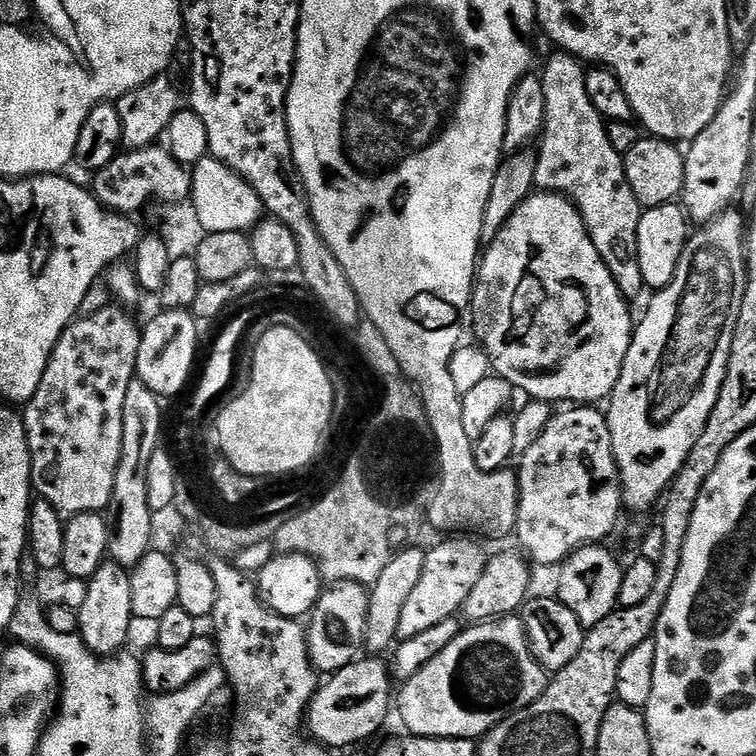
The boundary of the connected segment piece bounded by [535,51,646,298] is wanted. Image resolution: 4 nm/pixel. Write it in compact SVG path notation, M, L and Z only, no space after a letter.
M557 51L555 55L542 71L546 118L538 144L535 187L545 192L559 192L575 204L614 282L625 297L633 298L646 288L636 257L642 206L624 177L624 157L611 145L608 124L600 112L594 110L590 94L586 94L585 65L567 52Z

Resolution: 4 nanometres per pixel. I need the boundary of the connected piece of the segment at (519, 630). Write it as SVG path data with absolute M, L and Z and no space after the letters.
M519 615L501 616L498 620L486 620L465 627L414 678L403 681L398 692L400 716L409 733L413 736L430 738L466 738L479 741L494 726L501 724L513 712L530 706L548 687L550 676L532 656L532 647L528 645L528 635L524 633L524 621Z

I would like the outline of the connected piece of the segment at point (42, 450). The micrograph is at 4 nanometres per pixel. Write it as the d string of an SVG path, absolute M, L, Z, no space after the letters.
M109 306L73 320L58 338L34 398L27 400L22 408L32 459L35 495L50 502L54 510L68 518L87 512L103 513L112 502L114 474L118 474L118 462L122 458L122 418L126 406L126 390L130 390L132 381L136 379L142 331L141 325L136 325L128 312L131 311L120 306Z

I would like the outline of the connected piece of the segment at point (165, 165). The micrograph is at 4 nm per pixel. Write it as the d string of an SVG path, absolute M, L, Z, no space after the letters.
M164 146L134 148L121 151L101 172L91 177L90 191L96 201L103 204L109 212L136 214L139 208L157 200L161 206L176 204L187 200L192 194L192 173L185 165L176 161Z

